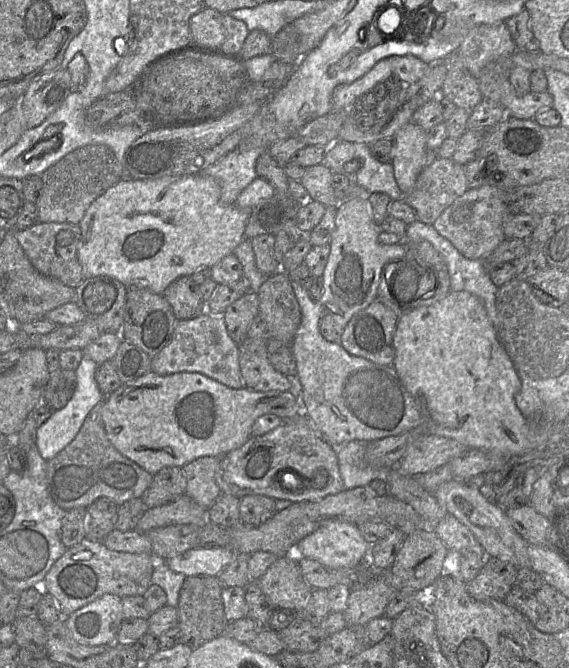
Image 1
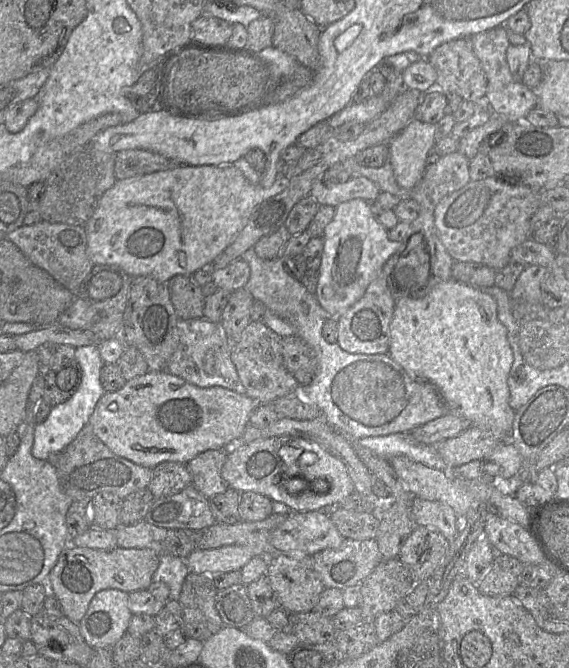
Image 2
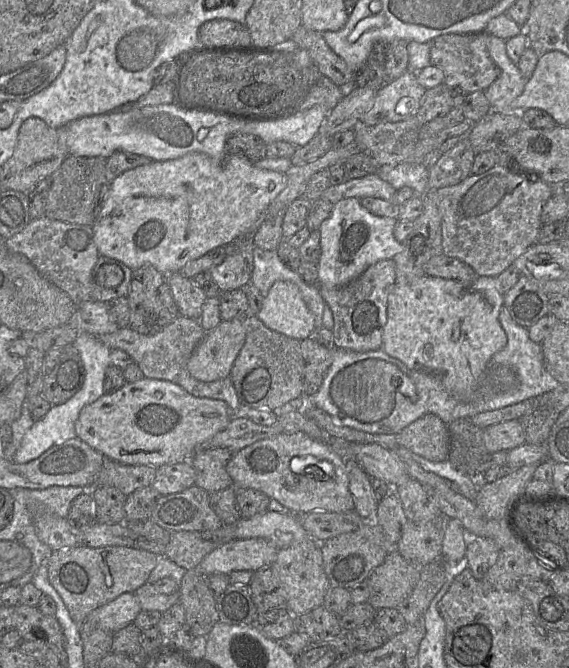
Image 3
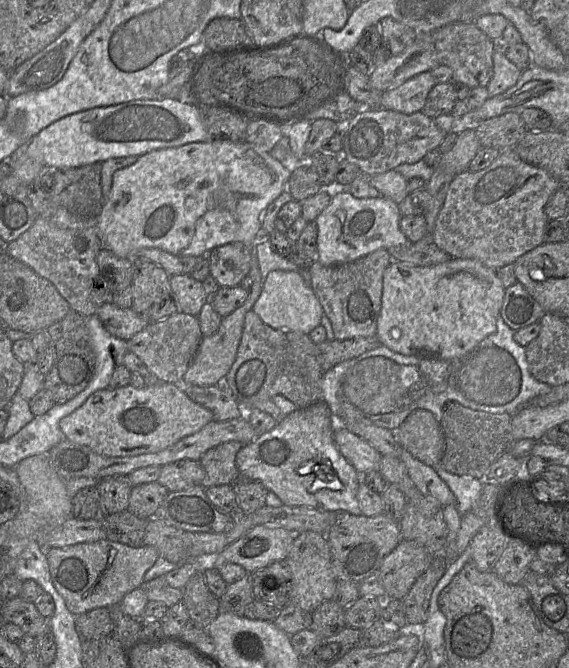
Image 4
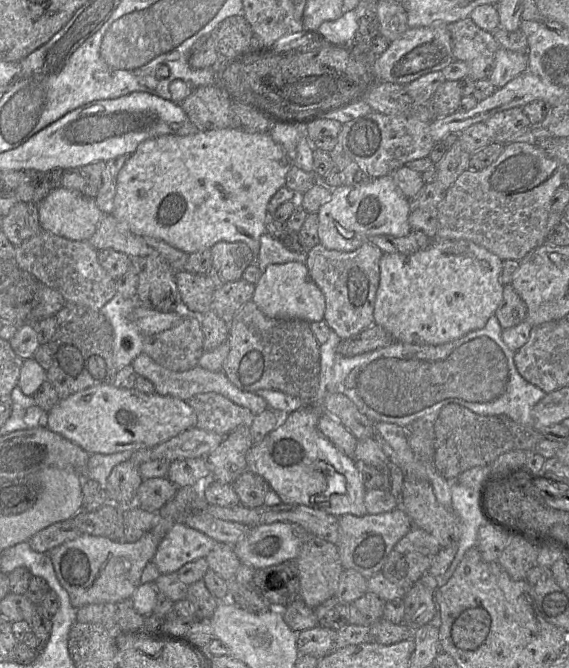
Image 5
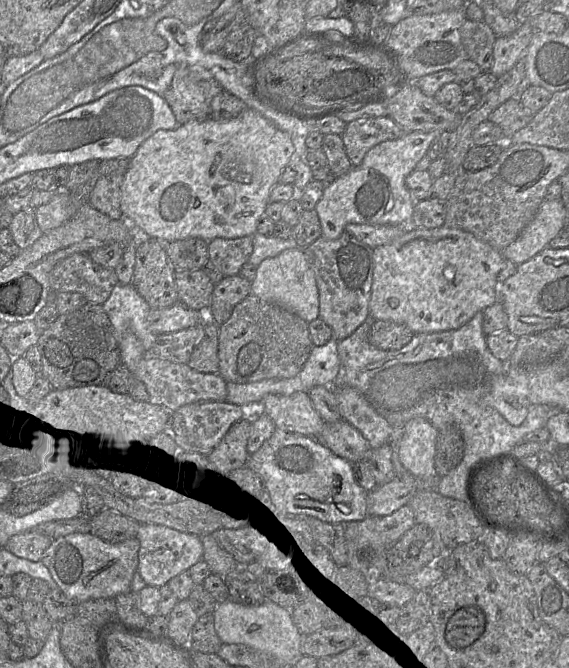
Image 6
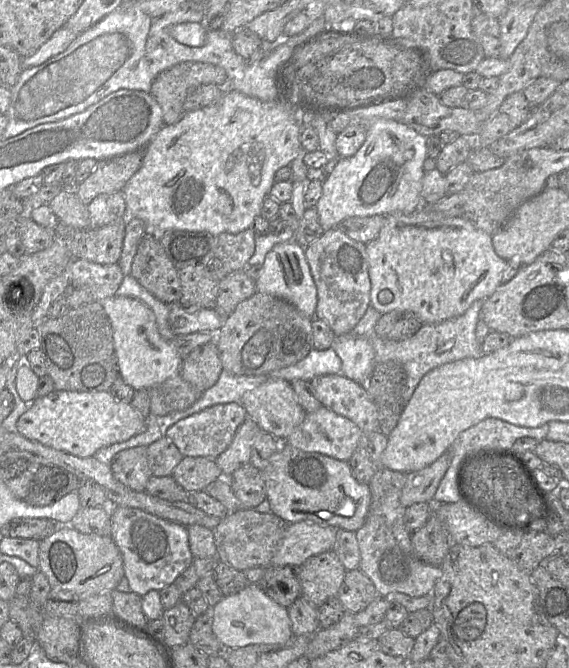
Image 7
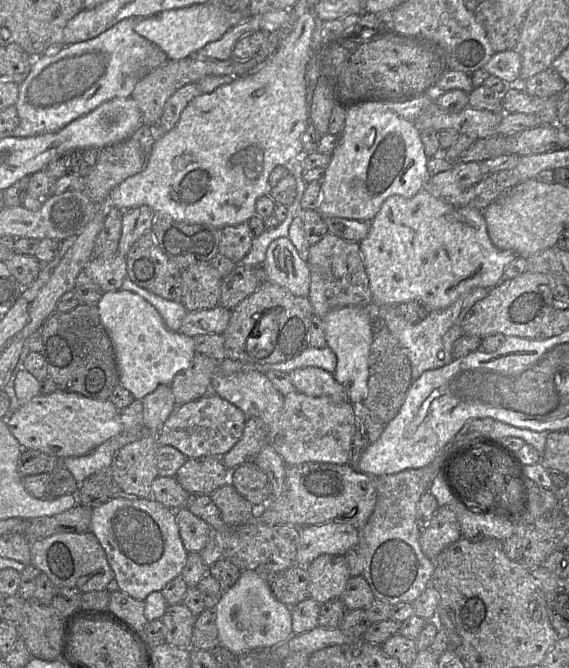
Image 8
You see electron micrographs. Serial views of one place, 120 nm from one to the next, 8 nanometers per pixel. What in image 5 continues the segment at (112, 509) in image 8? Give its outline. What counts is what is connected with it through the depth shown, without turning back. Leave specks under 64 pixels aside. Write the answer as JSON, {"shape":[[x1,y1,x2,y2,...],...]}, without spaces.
{"shape":[[175,523,171,526,171,528,168,530,166,535,160,542,157,548,157,551,151,562,153,562,157,566,161,574,176,573,185,564,190,563,199,558,206,558,206,556,213,549,216,543,221,543,221,542,215,541,213,538,207,536,206,534,202,533,201,531,190,528,189,526,185,525,184,523]]}

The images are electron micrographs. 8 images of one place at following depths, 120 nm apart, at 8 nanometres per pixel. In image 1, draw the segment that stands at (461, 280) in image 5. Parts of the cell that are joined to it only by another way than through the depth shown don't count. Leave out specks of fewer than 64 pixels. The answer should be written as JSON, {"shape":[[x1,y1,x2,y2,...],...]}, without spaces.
{"shape":[[467,291,449,292,446,297,430,306,423,306,410,310,398,318,393,337,395,357,393,366,406,390,414,398,422,417,420,429,425,433,446,438,451,438,466,446,468,449,478,449,486,452,500,452,503,455,515,456,530,450,527,439,526,418,516,405,515,395,521,388,521,380,513,363,499,341,498,332,488,317,487,311,480,298]]}

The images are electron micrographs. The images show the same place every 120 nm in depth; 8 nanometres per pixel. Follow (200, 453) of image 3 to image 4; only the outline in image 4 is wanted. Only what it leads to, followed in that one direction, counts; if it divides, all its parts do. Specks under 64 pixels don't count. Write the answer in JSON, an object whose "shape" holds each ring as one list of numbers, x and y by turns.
{"shape":[[230,441,208,450,199,460,205,470,201,485,209,488,237,483,240,473,236,466,236,455,242,447,243,444,238,441]]}

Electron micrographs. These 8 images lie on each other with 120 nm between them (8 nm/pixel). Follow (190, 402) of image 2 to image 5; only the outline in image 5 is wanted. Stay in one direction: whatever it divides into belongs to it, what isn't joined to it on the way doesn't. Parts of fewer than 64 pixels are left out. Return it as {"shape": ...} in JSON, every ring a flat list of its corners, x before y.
{"shape":[[101,384,60,399,48,412,46,428,60,434,91,455,153,448,189,428,196,427,196,423,196,413,187,401,157,393,144,394,135,388,118,389,112,384]]}

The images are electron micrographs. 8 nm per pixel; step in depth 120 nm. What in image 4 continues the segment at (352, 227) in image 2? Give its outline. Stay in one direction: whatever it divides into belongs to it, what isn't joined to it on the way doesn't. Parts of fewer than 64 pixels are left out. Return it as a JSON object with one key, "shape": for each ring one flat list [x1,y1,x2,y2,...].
{"shape":[[337,188,329,205,315,220,318,228,316,260,324,266,335,266,353,262,378,249,404,245,408,238,400,230,401,217,398,204,387,197,356,198,347,189]]}

